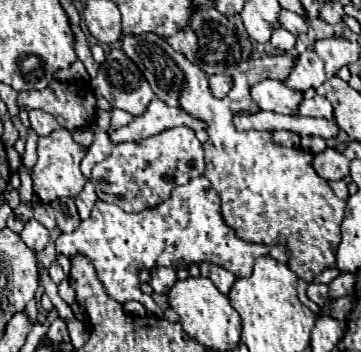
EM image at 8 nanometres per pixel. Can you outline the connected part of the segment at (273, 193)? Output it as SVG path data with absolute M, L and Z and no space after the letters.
M155 33L123 35L121 49L141 69L159 99L209 123L209 141L203 145L207 165L205 177L213 183L213 189L221 197L225 223L233 227L235 233L247 243L287 245L291 251L289 269L305 281L313 281L313 277L323 269L333 267L335 247L339 247L341 239L339 229L345 213L345 201L339 199L331 191L329 183L315 173L311 165L313 155L303 149L285 149L275 145L271 141L271 133L239 133L231 123L231 115L235 115L235 111L247 111L247 107L251 107L251 111L259 111L249 95L251 83L259 83L263 79L283 81L295 59L287 53L281 53L273 57L253 57L239 63L235 67L233 89L227 97L217 99L207 85L205 71L191 63L183 53L173 51L173 47L163 37Z

